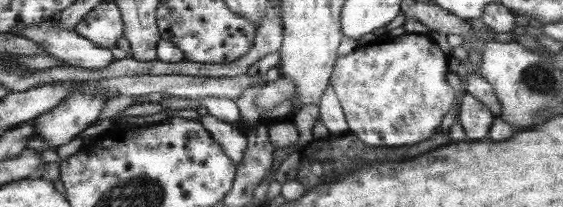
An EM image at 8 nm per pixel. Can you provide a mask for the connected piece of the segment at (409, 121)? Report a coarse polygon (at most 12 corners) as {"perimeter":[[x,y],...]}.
{"perimeter":[[428,34],[338,57],[347,132],[430,139],[454,101]]}

